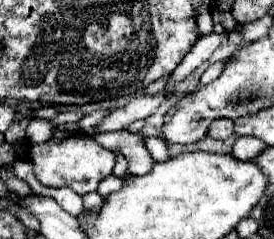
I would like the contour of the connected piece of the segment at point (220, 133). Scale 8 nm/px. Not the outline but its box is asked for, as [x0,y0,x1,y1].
[207,118,233,140]

